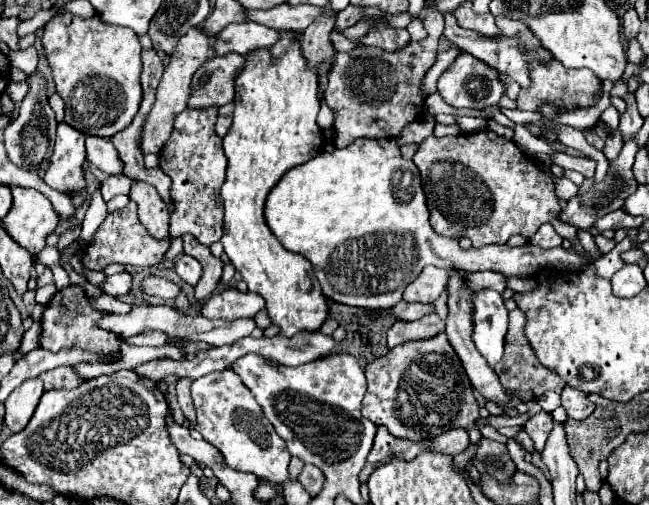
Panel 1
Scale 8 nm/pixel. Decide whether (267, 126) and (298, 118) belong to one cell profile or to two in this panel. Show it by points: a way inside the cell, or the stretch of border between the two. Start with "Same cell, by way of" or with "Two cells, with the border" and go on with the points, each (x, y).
Same cell, by way of (283, 115)

